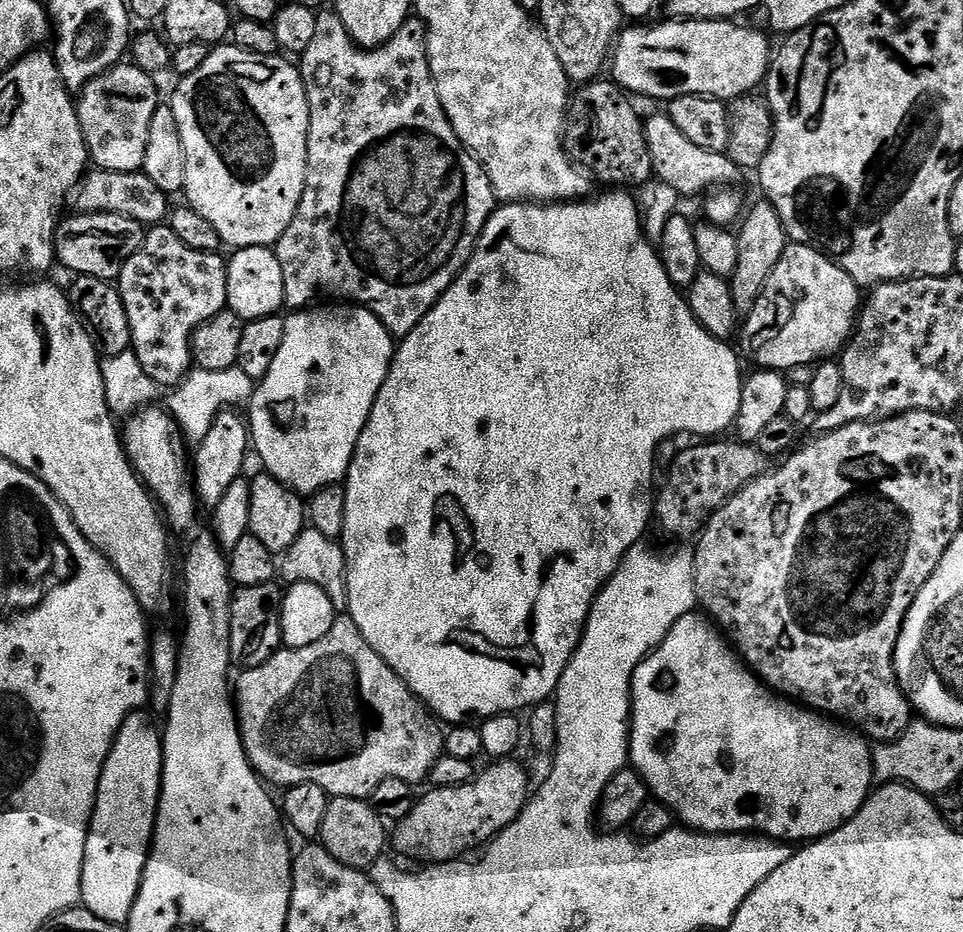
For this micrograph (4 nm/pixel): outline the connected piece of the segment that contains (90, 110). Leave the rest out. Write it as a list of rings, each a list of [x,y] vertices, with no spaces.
[[[121,62],[111,68],[110,71],[104,72],[101,76],[95,76],[91,82],[79,93],[78,99],[75,101],[76,113],[78,114],[78,122],[82,126],[82,134],[84,141],[88,147],[88,159],[99,171],[102,172],[139,172],[143,169],[146,162],[146,141],[150,134],[150,118],[154,118],[154,110],[162,103],[162,96],[156,89],[153,73],[143,72],[135,62]]]

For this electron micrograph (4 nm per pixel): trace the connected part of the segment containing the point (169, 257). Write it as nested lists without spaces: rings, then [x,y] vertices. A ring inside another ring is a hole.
[[[152,226],[144,233],[142,246],[122,266],[118,287],[126,318],[130,318],[132,347],[130,351],[142,362],[142,370],[154,378],[161,389],[171,390],[193,371],[192,336],[210,318],[228,308],[228,266],[220,252],[190,250],[186,242],[174,235],[167,226]]]

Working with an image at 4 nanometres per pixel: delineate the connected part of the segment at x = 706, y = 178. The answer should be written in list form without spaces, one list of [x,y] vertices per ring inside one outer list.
[[[666,114],[647,117],[644,120],[644,133],[655,179],[666,186],[674,186],[681,198],[700,195],[703,197],[717,186],[734,185],[732,183],[742,176],[742,169],[729,156],[723,152],[711,152],[694,146],[694,142],[690,142],[690,138],[685,138]]]

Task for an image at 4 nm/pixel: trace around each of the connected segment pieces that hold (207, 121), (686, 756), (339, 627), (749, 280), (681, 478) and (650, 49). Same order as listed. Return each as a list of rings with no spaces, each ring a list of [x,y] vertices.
[[[216,46],[209,51],[206,62],[202,62],[202,66],[198,66],[198,70],[194,70],[194,74],[183,77],[179,83],[176,93],[170,97],[170,103],[174,110],[174,118],[178,121],[178,134],[182,134],[182,150],[186,150],[186,182],[182,196],[183,199],[188,199],[185,200],[187,207],[202,214],[202,218],[206,218],[206,222],[210,222],[210,226],[214,226],[214,230],[218,230],[221,245],[228,247],[229,244],[229,249],[266,248],[275,245],[276,241],[282,238],[286,226],[290,226],[290,222],[298,210],[302,190],[306,186],[306,170],[308,169],[306,138],[308,137],[310,110],[306,102],[306,90],[300,77],[299,67],[291,59],[280,54],[263,56],[235,46]]]
[[[690,611],[678,618],[670,634],[666,634],[663,642],[638,665],[632,676],[632,715],[628,741],[630,764],[644,780],[649,793],[665,804],[679,823],[680,820],[684,823],[681,825],[701,834],[759,834],[777,842],[811,842],[819,840],[822,836],[829,836],[831,832],[850,822],[850,818],[854,818],[854,814],[858,814],[858,810],[868,801],[874,788],[873,749],[869,741],[859,731],[821,713],[805,710],[801,705],[781,698],[769,690],[761,683],[756,673],[740,659],[715,623],[703,615],[696,615],[695,611]]]
[[[347,614],[337,615],[332,621],[330,630],[326,630],[326,634],[318,638],[318,642],[310,642],[310,646],[301,648],[281,647],[269,660],[262,662],[262,666],[245,668],[239,675],[240,677],[237,680],[235,677],[234,680],[234,707],[236,722],[240,725],[240,741],[244,744],[244,753],[248,763],[252,765],[257,776],[269,785],[291,786],[302,782],[314,782],[314,786],[322,786],[322,790],[326,790],[329,797],[341,796],[342,798],[368,800],[374,786],[378,786],[378,782],[386,782],[386,778],[402,778],[402,782],[413,786],[419,785],[419,780],[427,781],[429,770],[444,751],[444,732],[441,725],[420,703],[416,695],[408,689],[406,682],[402,682],[402,678],[398,678],[394,670],[390,670],[388,663],[373,650],[370,642],[362,638],[362,630],[358,630],[352,617]]]
[[[760,198],[749,212],[747,209],[743,213],[738,224],[736,241],[738,242],[738,266],[730,277],[730,283],[737,313],[747,314],[754,310],[755,303],[762,297],[763,288],[771,272],[778,266],[779,259],[782,258],[790,241],[782,226],[782,218],[778,218],[778,210],[774,210],[774,206],[766,198]]]
[[[728,438],[693,443],[696,444],[693,448],[684,448],[673,458],[664,485],[661,488],[659,485],[654,496],[654,524],[666,535],[689,541],[699,537],[712,513],[751,480],[769,471],[769,457],[763,456],[751,443],[724,439]]]
[[[673,20],[656,24],[653,28],[628,26],[621,31],[610,57],[610,76],[625,93],[637,92],[652,100],[667,102],[683,96],[713,96],[729,101],[736,96],[746,96],[765,83],[768,65],[774,55],[768,49],[768,40],[756,28],[743,28],[743,23],[730,20]]]

